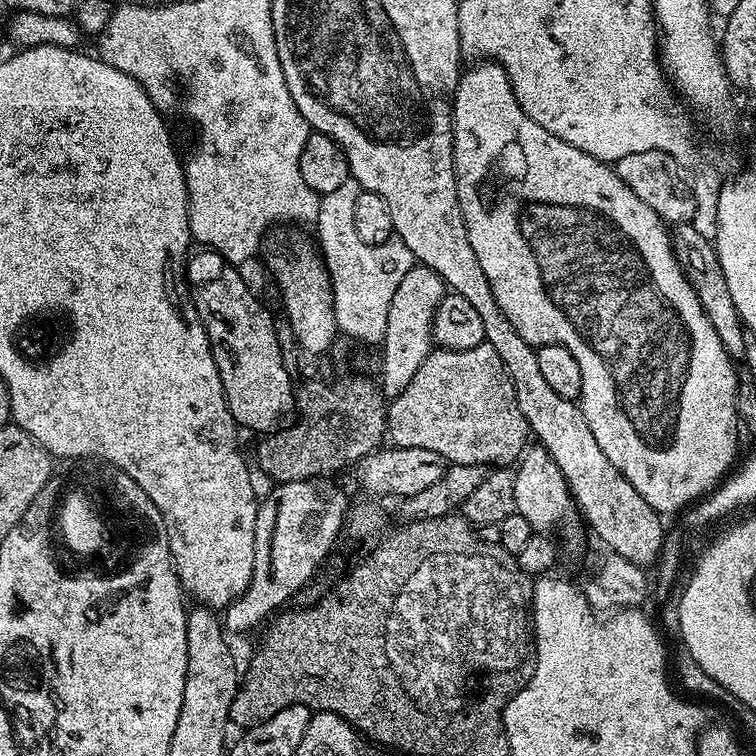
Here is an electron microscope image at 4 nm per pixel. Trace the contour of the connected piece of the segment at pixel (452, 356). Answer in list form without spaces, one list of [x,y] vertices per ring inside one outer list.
[[[487,342],[470,350],[432,350],[406,390],[387,405],[386,432],[395,447],[434,450],[448,464],[512,466],[530,440],[528,420],[518,410],[514,382],[502,366],[498,350]]]

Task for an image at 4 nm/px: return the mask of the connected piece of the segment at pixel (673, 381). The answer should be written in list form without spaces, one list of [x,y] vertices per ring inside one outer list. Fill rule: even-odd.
[[[477,64],[480,64],[477,68],[469,72],[467,69],[461,75],[460,84],[456,88],[457,97],[452,109],[452,157],[460,209],[464,215],[470,246],[474,246],[474,254],[478,258],[478,266],[482,266],[482,274],[486,274],[502,314],[506,314],[510,326],[514,326],[514,330],[518,330],[518,334],[522,334],[528,344],[561,344],[570,350],[570,354],[574,354],[574,358],[578,358],[578,370],[582,370],[582,390],[578,403],[598,446],[602,446],[602,454],[614,462],[626,482],[630,482],[630,486],[634,486],[634,490],[638,490],[638,494],[650,502],[654,511],[661,514],[679,513],[712,492],[737,463],[737,365],[722,346],[722,338],[718,338],[710,318],[706,318],[702,302],[698,302],[695,290],[680,269],[676,255],[672,253],[669,225],[630,190],[630,186],[619,177],[611,163],[595,160],[590,154],[570,146],[570,142],[562,142],[562,138],[554,138],[542,130],[542,126],[538,126],[538,122],[534,122],[534,118],[522,110],[510,86],[510,78],[500,64]]]

